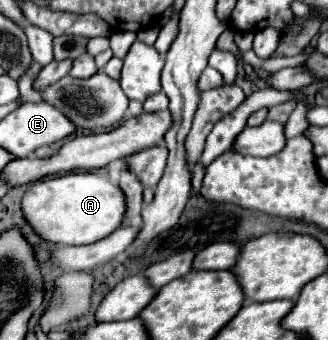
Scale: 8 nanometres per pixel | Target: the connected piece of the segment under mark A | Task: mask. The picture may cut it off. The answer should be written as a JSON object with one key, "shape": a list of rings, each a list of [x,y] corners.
{"shape":[[[71,172],[57,178],[35,182],[23,196],[23,212],[37,234],[61,246],[89,244],[109,236],[121,226],[127,212],[127,200],[121,188],[107,174]]]}

